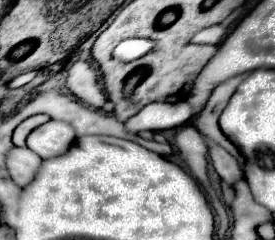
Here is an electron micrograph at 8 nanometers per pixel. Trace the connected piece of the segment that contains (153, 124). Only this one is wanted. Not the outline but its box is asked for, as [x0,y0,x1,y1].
[125,102,185,132]

